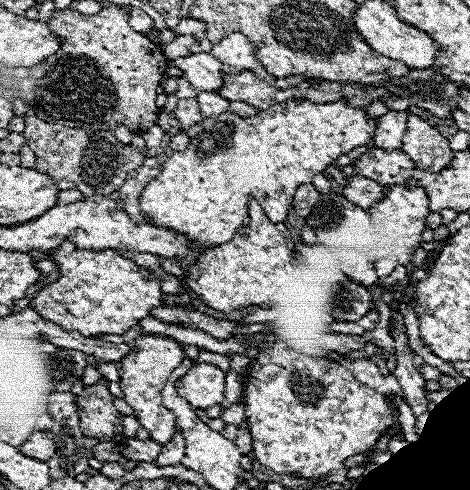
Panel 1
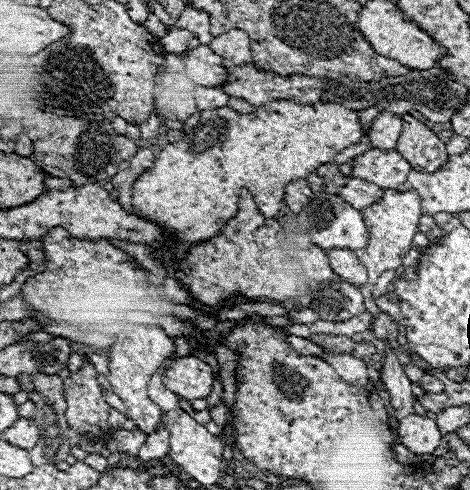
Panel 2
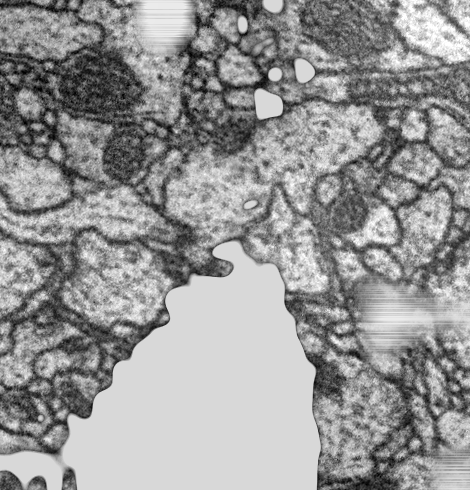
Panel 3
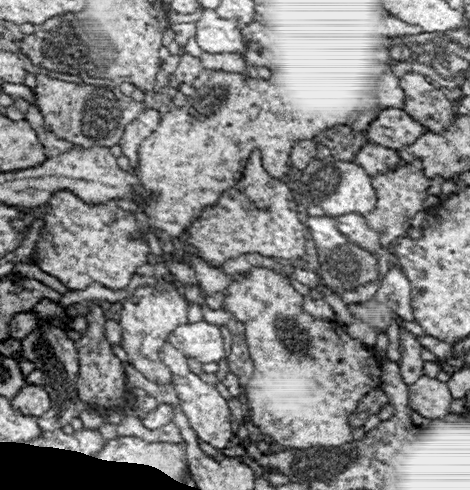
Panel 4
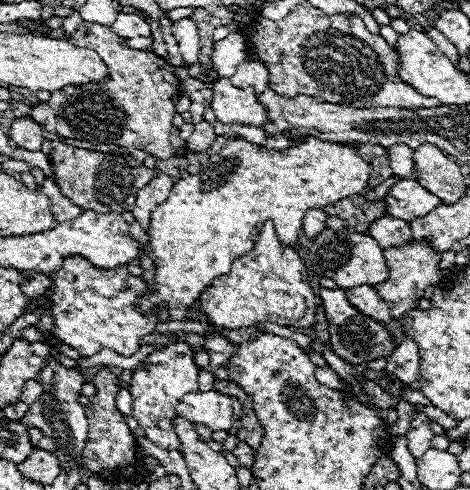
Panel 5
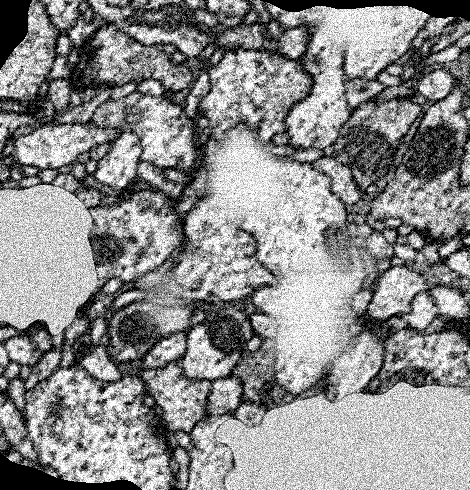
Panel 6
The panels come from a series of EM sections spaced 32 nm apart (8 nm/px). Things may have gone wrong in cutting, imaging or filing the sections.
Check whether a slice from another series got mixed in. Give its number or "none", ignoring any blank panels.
none

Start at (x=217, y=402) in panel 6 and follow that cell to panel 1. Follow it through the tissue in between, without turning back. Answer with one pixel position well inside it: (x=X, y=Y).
(x=361, y=190)

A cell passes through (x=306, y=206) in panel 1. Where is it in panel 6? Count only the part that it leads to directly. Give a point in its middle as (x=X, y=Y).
(x=264, y=326)

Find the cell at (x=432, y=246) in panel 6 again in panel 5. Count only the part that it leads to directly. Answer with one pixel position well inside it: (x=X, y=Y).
(x=188, y=87)

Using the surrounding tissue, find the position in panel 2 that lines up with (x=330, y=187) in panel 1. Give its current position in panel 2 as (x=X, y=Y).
(x=324, y=185)

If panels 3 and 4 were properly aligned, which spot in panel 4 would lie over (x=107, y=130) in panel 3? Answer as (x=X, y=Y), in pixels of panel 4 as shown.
(x=83, y=92)

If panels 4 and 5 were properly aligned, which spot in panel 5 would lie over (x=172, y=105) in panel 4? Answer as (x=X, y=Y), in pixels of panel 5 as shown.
(x=186, y=173)

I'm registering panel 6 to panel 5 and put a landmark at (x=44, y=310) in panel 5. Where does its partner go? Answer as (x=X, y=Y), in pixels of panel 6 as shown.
(x=266, y=41)

